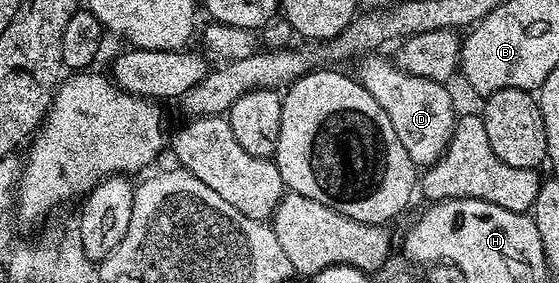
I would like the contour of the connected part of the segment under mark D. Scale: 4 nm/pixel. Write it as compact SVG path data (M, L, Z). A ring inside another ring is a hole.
M364 55L359 58L360 66L354 70L354 76L374 99L378 99L378 107L386 111L386 119L390 119L390 127L394 127L394 135L406 147L406 155L418 167L433 165L444 154L452 138L456 126L458 110L452 106L452 97L448 94L447 84L431 81L418 75L410 75L402 71L391 60L380 55Z

